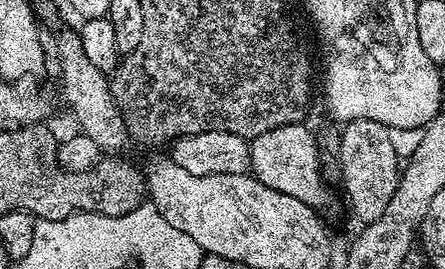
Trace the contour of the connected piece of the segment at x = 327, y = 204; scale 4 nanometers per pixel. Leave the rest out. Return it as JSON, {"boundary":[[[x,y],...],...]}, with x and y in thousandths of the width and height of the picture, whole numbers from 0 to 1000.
{"boundary":[[[663,454],[634,476],[607,476],[607,491],[589,491],[589,506],[564,517],[562,643],[582,677],[598,684],[598,699],[616,699],[616,714],[643,714],[643,729],[679,743],[679,758],[699,781],[730,788],[753,758],[755,736],[728,695],[728,647],[719,636],[719,543],[688,472]]]}

